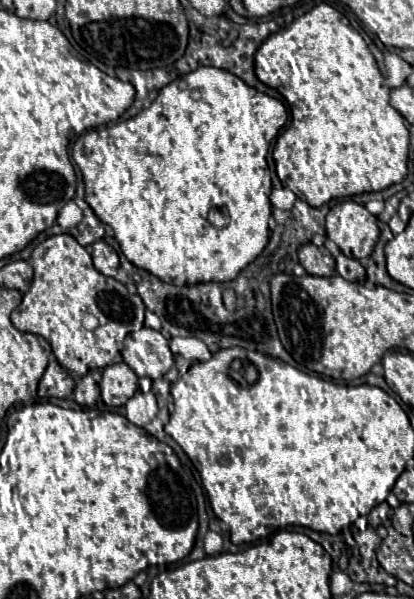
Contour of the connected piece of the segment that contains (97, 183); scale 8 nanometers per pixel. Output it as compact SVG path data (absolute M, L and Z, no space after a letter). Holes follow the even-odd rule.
M200 66L194 72L188 72L186 76L166 84L160 94L156 96L156 100L150 104L150 108L138 112L134 118L112 124L112 126L100 126L100 128L92 128L86 134L78 136L78 139L72 145L72 158L78 168L82 170L84 176L84 186L86 186L86 202L90 204L90 208L94 210L94 214L108 224L114 230L114 238L120 244L124 256L138 268L148 270L150 274L154 274L156 278L160 278L162 282L168 284L176 284L176 286L190 286L190 284L198 284L198 282L228 282L234 280L238 276L238 272L242 268L246 268L266 246L268 242L268 220L272 216L272 204L270 204L270 192L272 192L272 180L270 180L270 170L268 170L268 150L270 144L276 140L280 128L286 124L288 120L288 112L286 106L278 100L272 98L268 94L258 92L252 86L246 86L246 82L242 82L242 78L230 74L228 70L218 70L214 66ZM212 208L226 208L228 210L228 224L224 228L214 228L208 222L208 212Z

